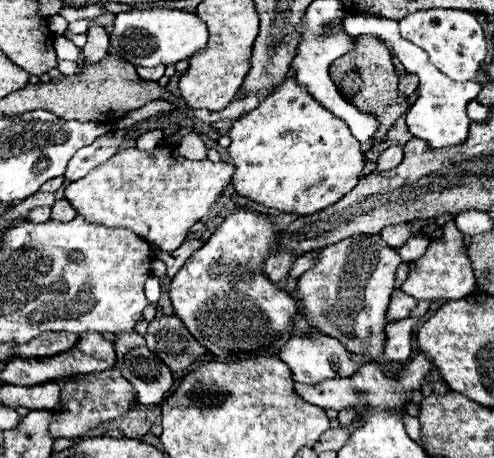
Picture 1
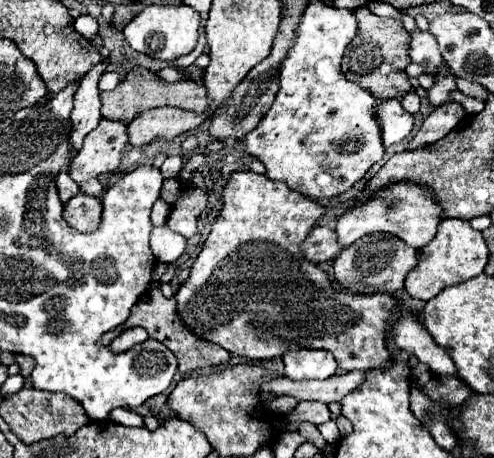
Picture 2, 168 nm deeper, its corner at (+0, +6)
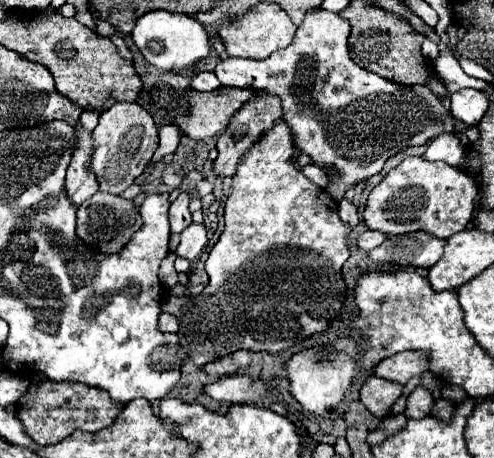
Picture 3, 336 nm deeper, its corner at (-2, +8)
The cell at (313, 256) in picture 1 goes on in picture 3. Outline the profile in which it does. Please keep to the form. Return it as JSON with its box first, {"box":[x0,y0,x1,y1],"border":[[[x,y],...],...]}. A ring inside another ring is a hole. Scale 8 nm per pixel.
{"box":[362,156,478,238],"border":[[[408,156],[406,160],[402,160],[396,168],[392,168],[384,180],[370,192],[368,202],[366,202],[366,210],[362,212],[364,222],[370,230],[380,230],[384,234],[408,234],[408,232],[430,232],[438,238],[450,238],[456,232],[462,232],[464,228],[468,228],[468,224],[472,222],[472,214],[474,208],[478,206],[478,182],[468,176],[466,172],[462,172],[456,166],[450,166],[446,162],[430,162],[422,156]]]}

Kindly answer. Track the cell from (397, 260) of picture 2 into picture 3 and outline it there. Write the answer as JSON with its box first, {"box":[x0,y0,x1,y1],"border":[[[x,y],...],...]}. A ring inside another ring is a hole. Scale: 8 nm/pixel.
{"box":[370,232,446,268],"border":[[[428,232],[390,236],[382,246],[370,250],[370,260],[430,268],[442,258],[444,246],[446,240],[440,240]]]}

